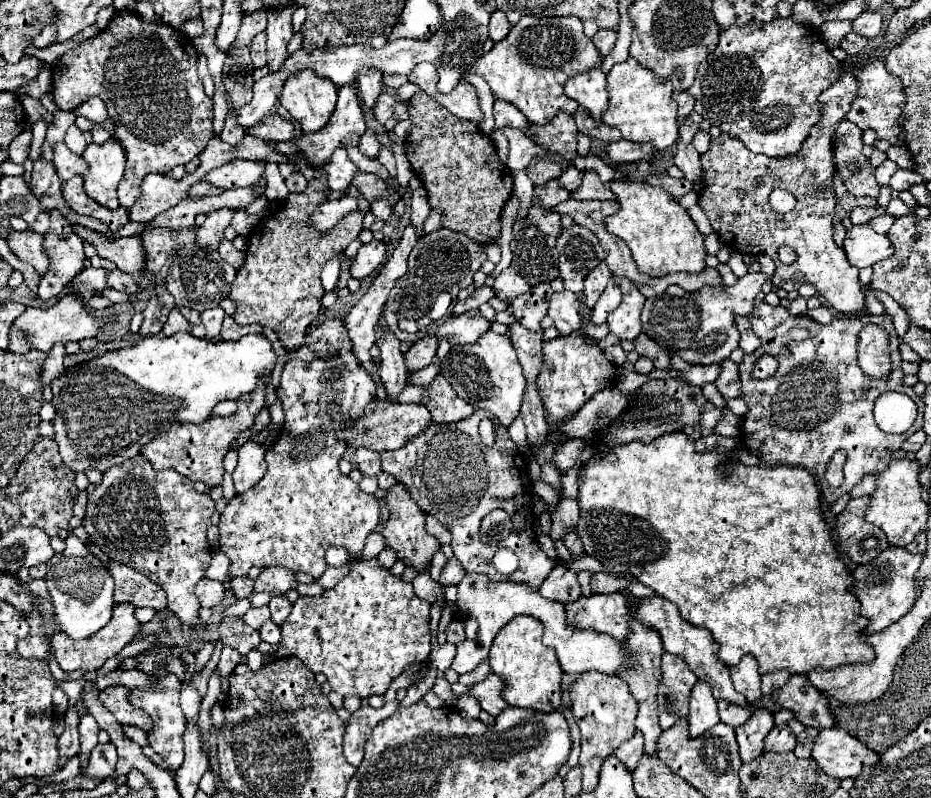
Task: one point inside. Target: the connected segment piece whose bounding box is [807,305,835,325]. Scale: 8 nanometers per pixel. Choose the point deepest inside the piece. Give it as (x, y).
(822, 315)

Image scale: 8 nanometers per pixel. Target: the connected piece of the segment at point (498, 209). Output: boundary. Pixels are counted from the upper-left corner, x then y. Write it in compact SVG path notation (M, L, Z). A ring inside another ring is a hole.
M417 91L411 97L411 107L409 107L409 119L413 121L413 129L405 141L407 149L407 159L417 173L417 177L423 181L427 193L429 193L429 203L433 209L441 209L443 217L441 223L445 229L465 233L471 241L487 247L495 243L501 235L501 213L509 197L513 195L513 175L499 155L493 151L493 143L487 137L481 137L481 131L475 123L467 123L455 115L451 115L445 107L441 107L435 99L431 99L427 93Z

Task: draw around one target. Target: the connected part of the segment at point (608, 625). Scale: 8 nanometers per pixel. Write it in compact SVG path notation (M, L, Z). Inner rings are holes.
M621 593L591 595L567 603L567 623L579 631L597 631L621 641L627 637L627 601Z

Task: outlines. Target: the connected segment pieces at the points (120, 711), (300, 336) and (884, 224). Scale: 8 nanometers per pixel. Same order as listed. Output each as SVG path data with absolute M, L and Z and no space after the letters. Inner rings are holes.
M111 685L107 689L99 691L99 701L103 703L103 707L107 711L113 713L113 717L121 723L121 725L133 725L143 729L145 733L151 733L155 729L153 719L141 711L139 707L131 705L131 689L125 685Z
M315 171L315 181L309 181L303 193L289 193L285 203L279 203L275 211L263 217L253 233L249 235L249 249L245 253L245 263L237 269L237 277L231 285L229 299L237 305L233 319L239 325L261 323L277 333L281 345L287 351L297 351L303 347L307 329L315 321L321 309L323 285L319 279L323 263L337 251L329 247L329 239L333 237L335 243L343 239L339 249L347 247L353 239L361 233L363 215L359 211L347 215L330 233L317 233L315 229L307 227L307 219L317 203L325 201L327 181L323 171ZM325 241L325 247L323 247Z
M881 214L878 217L875 217L875 219L871 219L869 225L871 225L877 233L888 233L894 220L894 217L891 217L891 215Z

